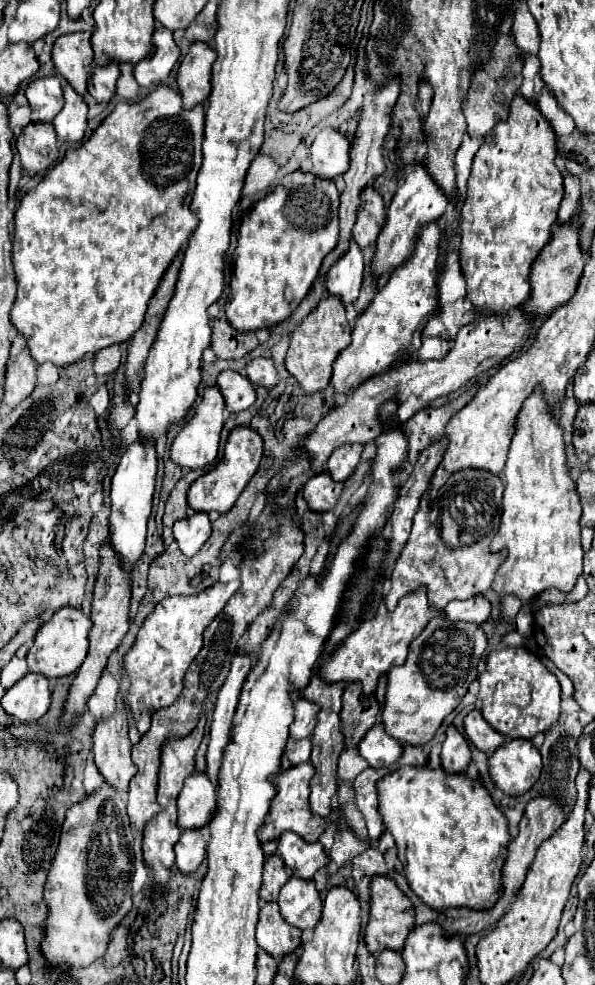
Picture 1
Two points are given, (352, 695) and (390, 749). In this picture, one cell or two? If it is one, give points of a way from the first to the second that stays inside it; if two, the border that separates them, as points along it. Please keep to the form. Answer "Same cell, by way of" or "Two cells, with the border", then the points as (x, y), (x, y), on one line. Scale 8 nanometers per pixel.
Two cells, with the border (358, 749), (359, 742), (375, 726), (378, 719)

